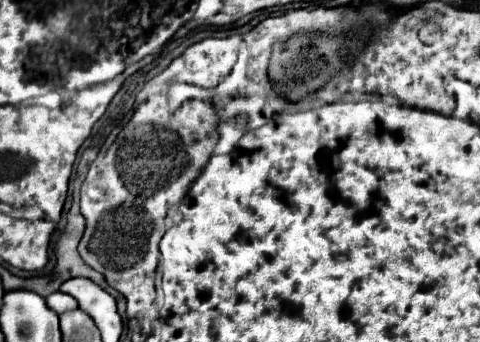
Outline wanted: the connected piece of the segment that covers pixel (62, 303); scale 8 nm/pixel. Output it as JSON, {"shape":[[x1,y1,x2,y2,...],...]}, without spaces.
{"shape":[[54,292,54,294,50,294,50,296,46,298,46,306,60,316,62,312,70,312,70,310,78,308,78,302,76,302,72,296,68,296,68,294]]}

